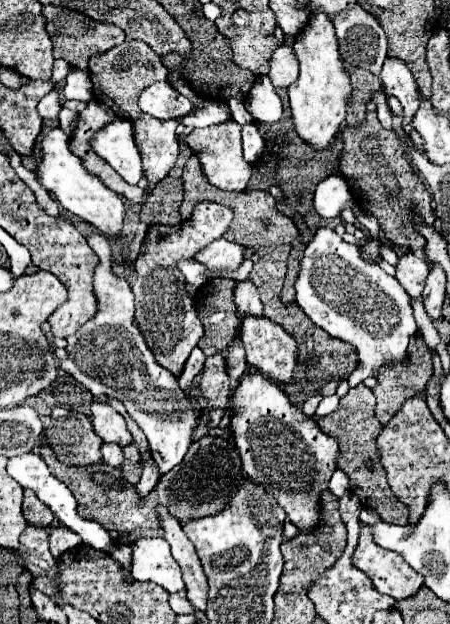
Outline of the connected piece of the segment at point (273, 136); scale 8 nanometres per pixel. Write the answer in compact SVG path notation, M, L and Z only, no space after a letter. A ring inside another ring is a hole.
M283 100L283 118L281 122L277 124L257 124L261 136L265 138L265 152L261 154L259 162L267 164L271 168L271 174L269 176L261 176L257 174L257 170L253 170L253 176L249 180L249 186L247 190L269 190L273 184L279 184L283 188L283 192L287 194L287 204L279 204L277 208L287 214L287 216L293 216L295 212L301 212L303 214L303 220L307 222L307 226L315 232L319 226L325 226L325 228L337 228L337 224L341 224L341 218L319 218L315 214L315 206L313 206L313 192L315 192L315 186L327 178L331 172L327 170L327 164L329 162L339 162L341 158L341 148L343 148L343 140L341 140L341 132L335 136L335 142L331 142L331 146L327 150L311 150L307 144L303 144L303 140L299 138L299 134L295 134L295 128L293 128L293 122L291 122L291 110L289 110L289 102ZM293 192L301 192L301 200L295 202L295 196Z

